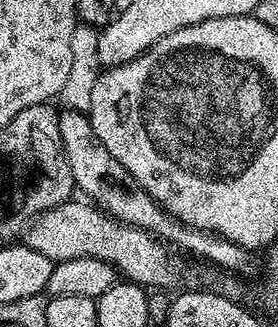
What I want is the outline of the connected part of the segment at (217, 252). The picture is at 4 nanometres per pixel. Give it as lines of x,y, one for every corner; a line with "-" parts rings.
62,111
59,115
59,136
63,138
63,150
67,166
71,166
71,178
76,191
86,201
92,202
120,223
141,228
150,236
156,236
158,240
182,253
185,251
198,256
193,258
206,265
231,272
238,278
253,276
256,272
258,275
259,256
254,249
239,246
227,238
218,236
216,232
204,232
187,226
164,212
155,202
155,198
151,198
151,194
147,194
147,190
143,190
139,182
135,182
135,178
131,178
131,174
127,174
127,170
123,170
119,162
115,162
115,158
111,158
111,150
107,150
107,146
99,142
99,134
95,134
86,113

